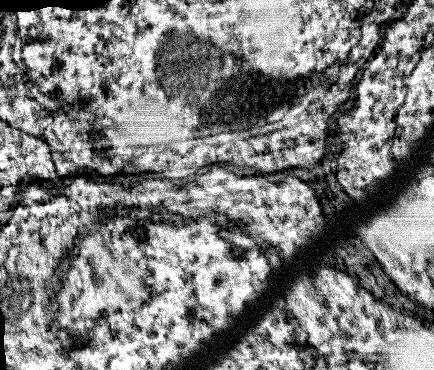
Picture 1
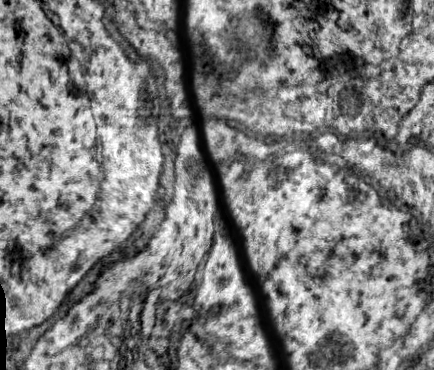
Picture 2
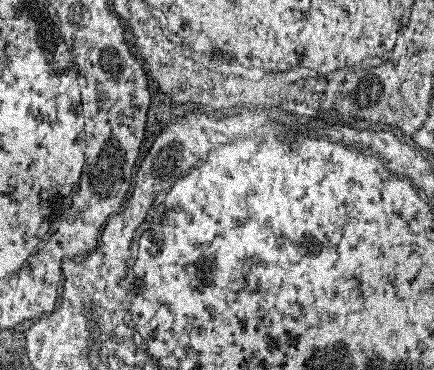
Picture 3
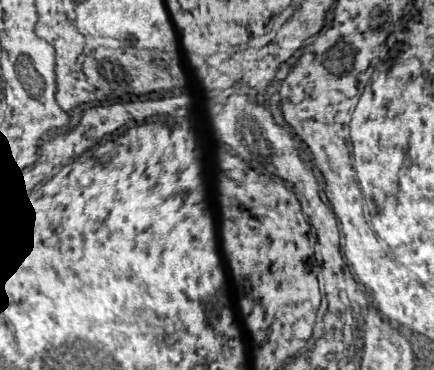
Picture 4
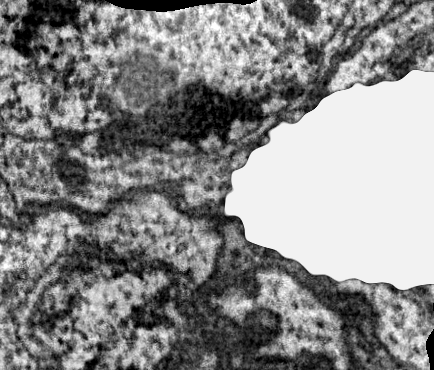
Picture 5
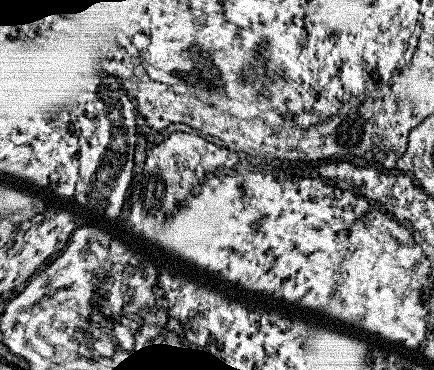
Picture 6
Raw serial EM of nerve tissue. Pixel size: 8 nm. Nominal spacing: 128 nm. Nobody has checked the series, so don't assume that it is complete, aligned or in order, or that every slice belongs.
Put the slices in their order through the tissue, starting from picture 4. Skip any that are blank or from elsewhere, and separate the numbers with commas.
4, 3, 6, 2, 1, 5

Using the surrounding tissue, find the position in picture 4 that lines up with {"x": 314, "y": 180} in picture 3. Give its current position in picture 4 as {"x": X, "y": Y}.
{"x": 181, "y": 167}

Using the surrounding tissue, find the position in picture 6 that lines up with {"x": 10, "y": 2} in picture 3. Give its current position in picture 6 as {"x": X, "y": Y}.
{"x": 0, "y": 39}

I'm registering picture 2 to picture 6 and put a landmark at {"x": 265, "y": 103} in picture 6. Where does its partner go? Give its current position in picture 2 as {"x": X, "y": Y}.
{"x": 263, "y": 63}

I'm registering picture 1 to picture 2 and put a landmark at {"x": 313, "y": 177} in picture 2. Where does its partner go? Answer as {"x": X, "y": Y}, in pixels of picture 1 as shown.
{"x": 129, "y": 205}

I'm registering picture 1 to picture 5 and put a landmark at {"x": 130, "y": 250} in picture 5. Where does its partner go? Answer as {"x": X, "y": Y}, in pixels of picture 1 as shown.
{"x": 182, "y": 236}

